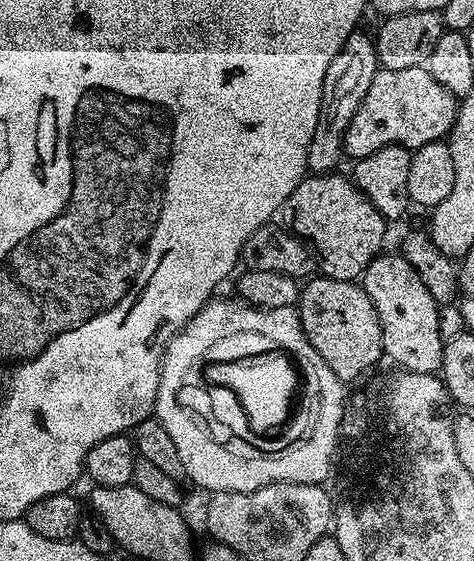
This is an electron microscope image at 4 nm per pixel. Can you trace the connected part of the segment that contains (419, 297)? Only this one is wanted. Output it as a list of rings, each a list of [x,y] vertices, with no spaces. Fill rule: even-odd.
[[[379,254],[360,277],[362,289],[372,298],[376,314],[380,318],[382,351],[385,359],[391,360],[404,372],[437,373],[442,367],[442,345],[440,334],[440,305],[428,292],[420,274],[402,254],[386,256]]]

